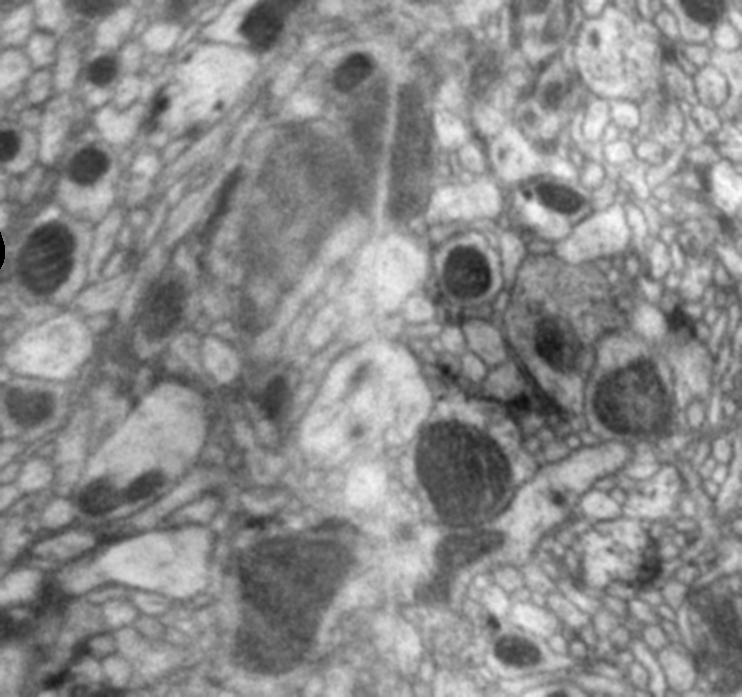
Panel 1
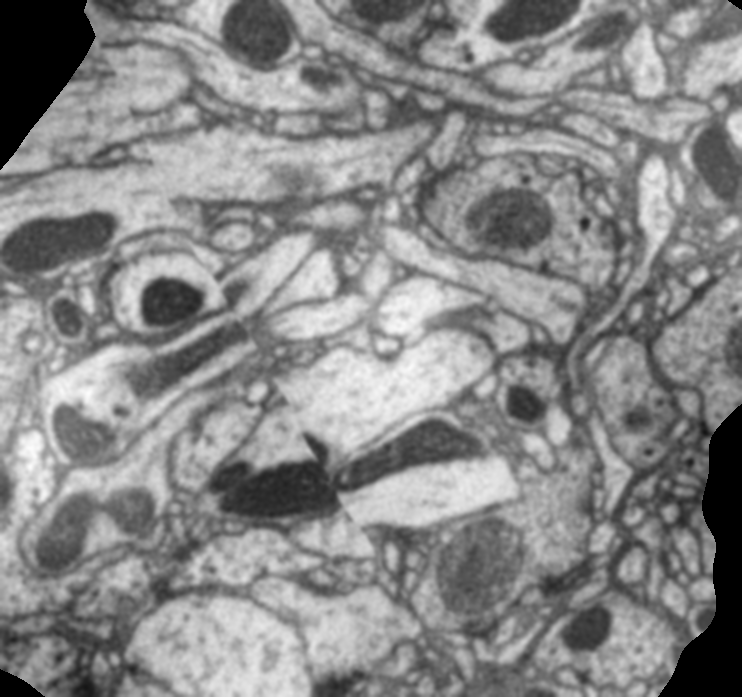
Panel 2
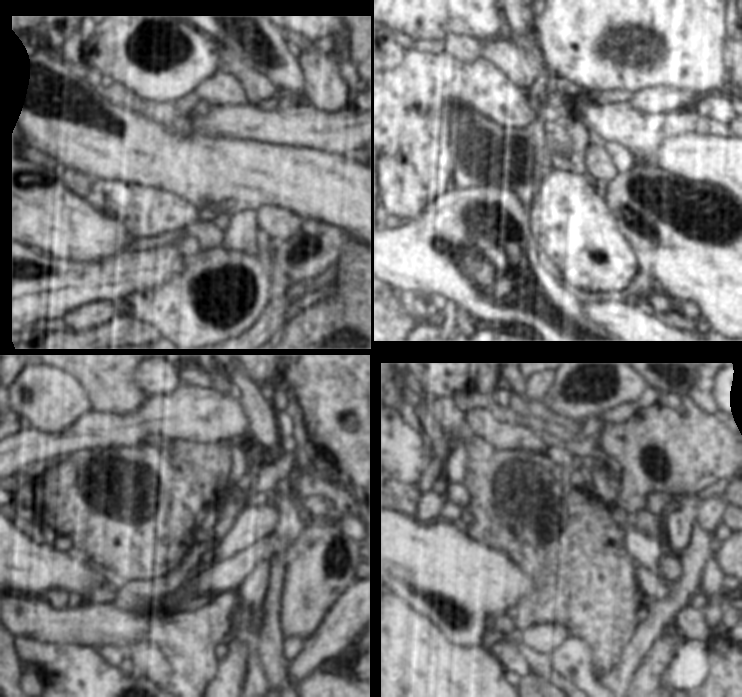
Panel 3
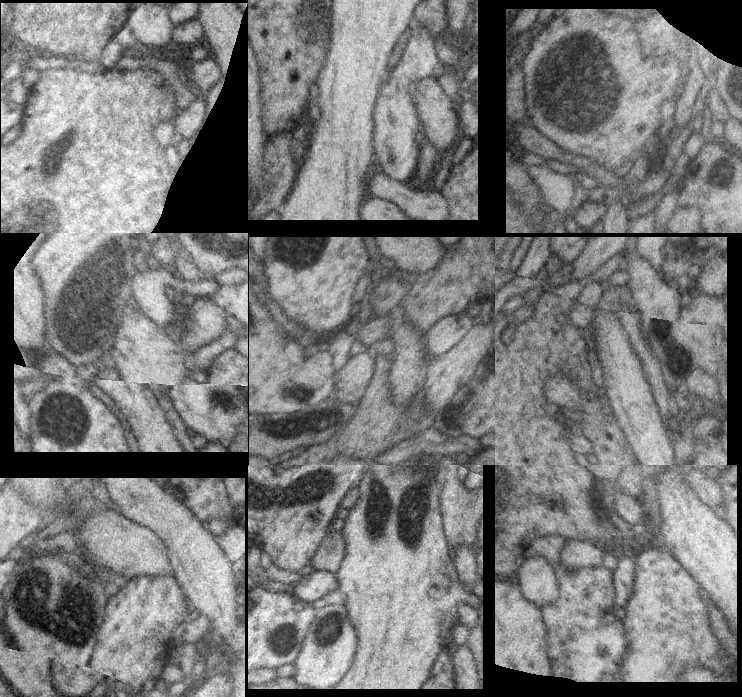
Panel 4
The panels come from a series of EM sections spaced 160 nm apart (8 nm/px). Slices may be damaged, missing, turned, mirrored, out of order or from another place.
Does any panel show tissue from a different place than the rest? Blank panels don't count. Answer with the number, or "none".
1

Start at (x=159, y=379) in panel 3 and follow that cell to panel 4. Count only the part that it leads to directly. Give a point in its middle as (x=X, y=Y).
(x=396, y=124)

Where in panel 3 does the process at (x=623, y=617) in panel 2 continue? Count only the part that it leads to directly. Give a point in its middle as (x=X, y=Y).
(x=662, y=449)

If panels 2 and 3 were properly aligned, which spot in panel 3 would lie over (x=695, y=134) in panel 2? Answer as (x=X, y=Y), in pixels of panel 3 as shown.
(x=297, y=601)

